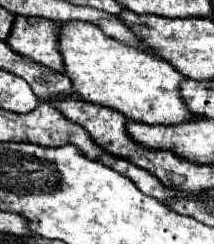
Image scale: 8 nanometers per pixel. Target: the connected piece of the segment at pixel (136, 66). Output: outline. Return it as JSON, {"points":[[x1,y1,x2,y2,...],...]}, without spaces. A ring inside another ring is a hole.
{"points":[[64,23,60,31,60,51,66,67,64,73,72,79,76,93,84,97,84,101,116,109,128,119,148,125,180,125,198,117,186,107,180,95,184,75,178,75,166,59,128,47,104,35,104,31,92,23]]}

